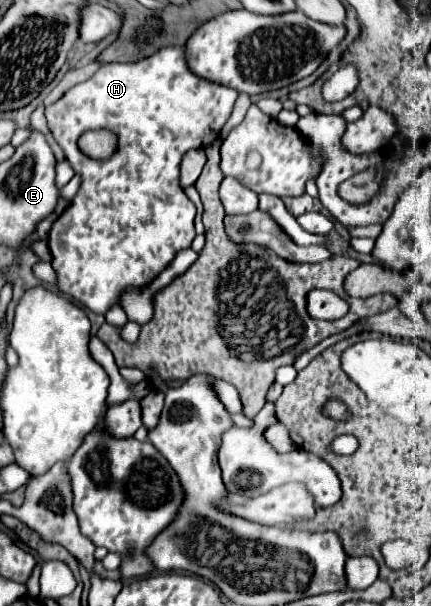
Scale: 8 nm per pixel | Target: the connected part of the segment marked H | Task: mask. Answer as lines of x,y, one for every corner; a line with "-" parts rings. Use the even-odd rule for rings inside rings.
167,47
167,49
163,49
163,51
157,51
155,55
151,55
151,57
147,57
147,59
143,59
143,61
137,61
137,63
111,63
111,65
103,65
103,67
99,67
99,71
91,77
91,79
87,79
87,81
83,81
83,83
79,83
79,85
75,85
75,87
71,87
69,91
67,91
67,95
63,95
59,101
55,101
53,105
49,105
49,107
45,107
45,117
47,117
47,125
49,125
49,129
51,129
51,133
53,133
53,137
55,137
55,141
59,143
59,147
63,149
63,153
65,153
65,159
69,159
69,165
73,167
73,171
75,173
79,173
81,175
81,187
79,187
79,191
77,191
77,195
73,197
73,201
71,201
71,205
61,213
61,217
53,223
53,227
51,227
51,233
49,233
49,249
51,249
51,255
53,255
53,269
55,269
55,273
57,273
57,289
59,291
63,291
63,293
67,293
67,295
71,295
71,297
75,297
79,303
83,303
89,311
93,311
93,313
107,313
115,303
119,303
121,301
121,295
127,291
127,289
141,289
141,287
145,287
145,285
149,285
171,261
173,261
173,257
181,251
181,249
189,249
191,247
191,243
193,243
193,239
195,239
195,227
193,227
193,219
195,219
195,205
187,199
187,195
185,195
185,191
181,189
181,185
179,185
179,163
181,163
181,157
189,151
189,149
201,149
201,147
207,147
207,145
211,145
217,137
219,137
219,131
223,129
223,125
227,123
227,119
229,119
229,115
231,115
231,111
233,111
233,103
235,103
235,99
237,99
237,91
235,89
231,89
231,87
225,87
225,85
219,85
219,83
211,83
211,81
207,81
207,79
201,79
201,77
197,77
197,75
193,75
191,71
189,71
189,67
187,67
187,63
185,63
185,55
183,55
183,47
-
91,129
111,129
111,131
115,131
117,135
119,135
119,147
117,147
117,153
111,157
111,159
101,159
101,161
95,161
95,159
89,159
89,157
83,157
83,153
79,151
79,147
77,147
77,139
81,137
81,133
85,133
85,131
91,131

